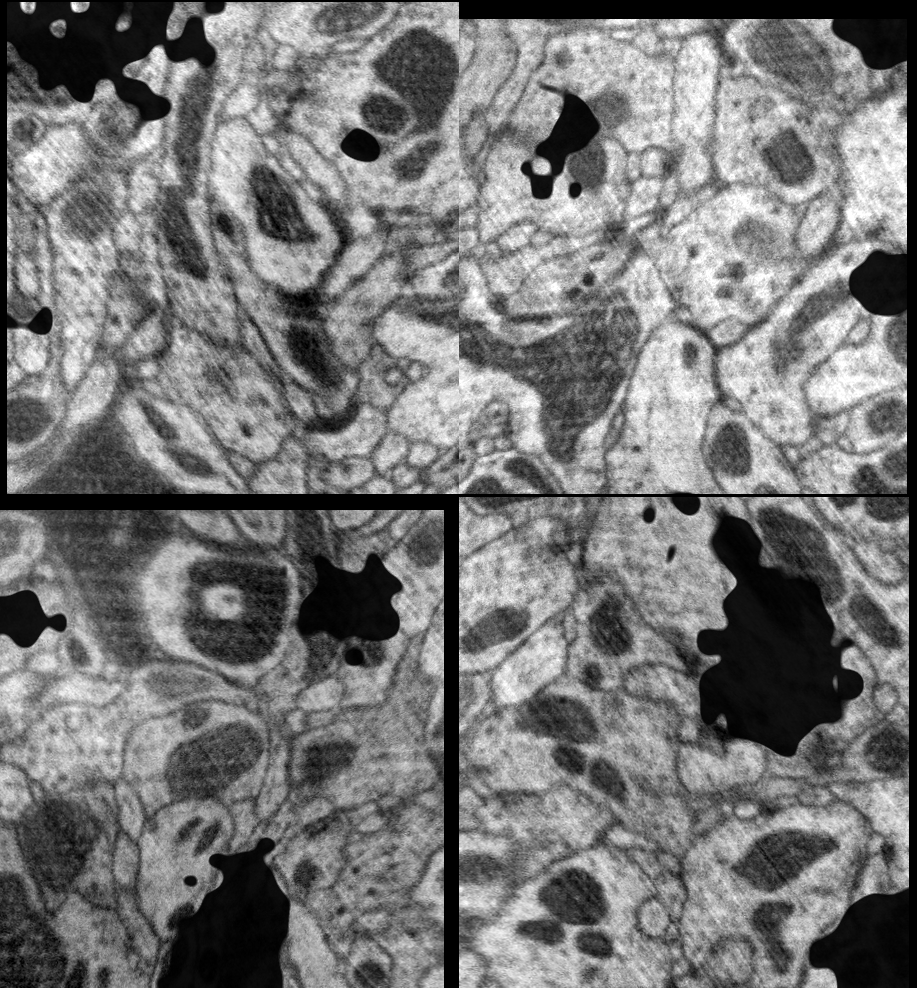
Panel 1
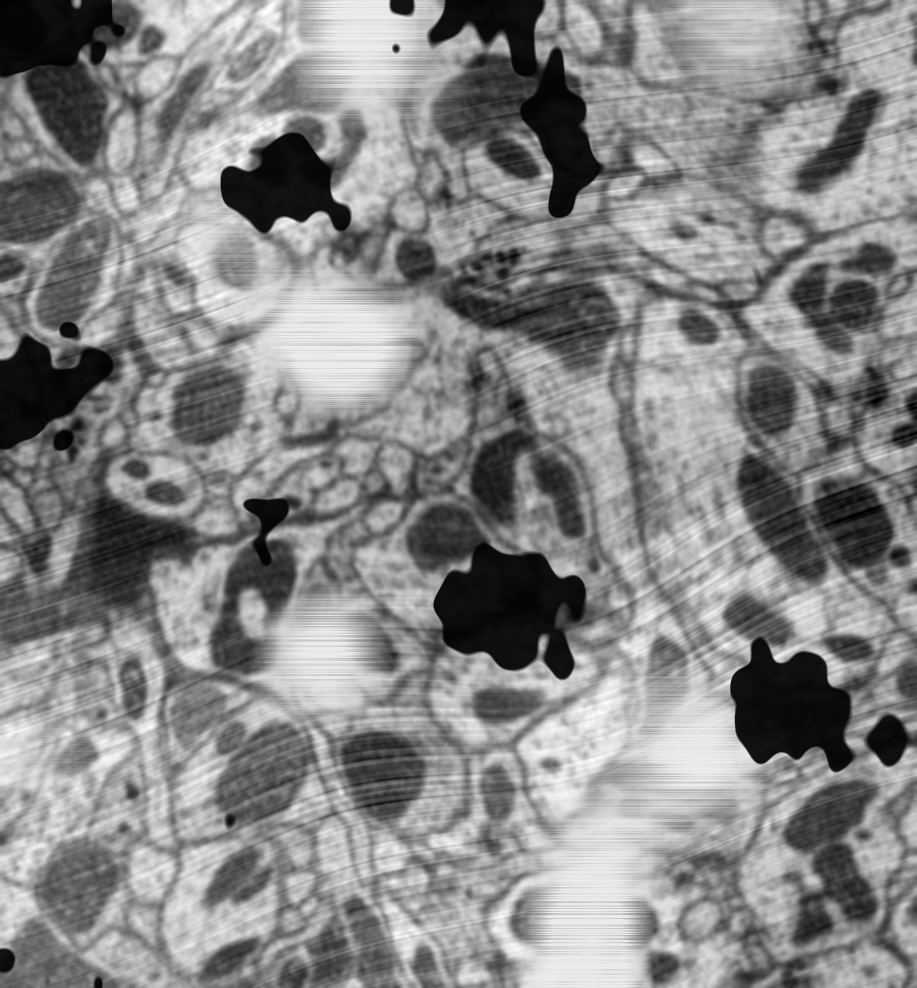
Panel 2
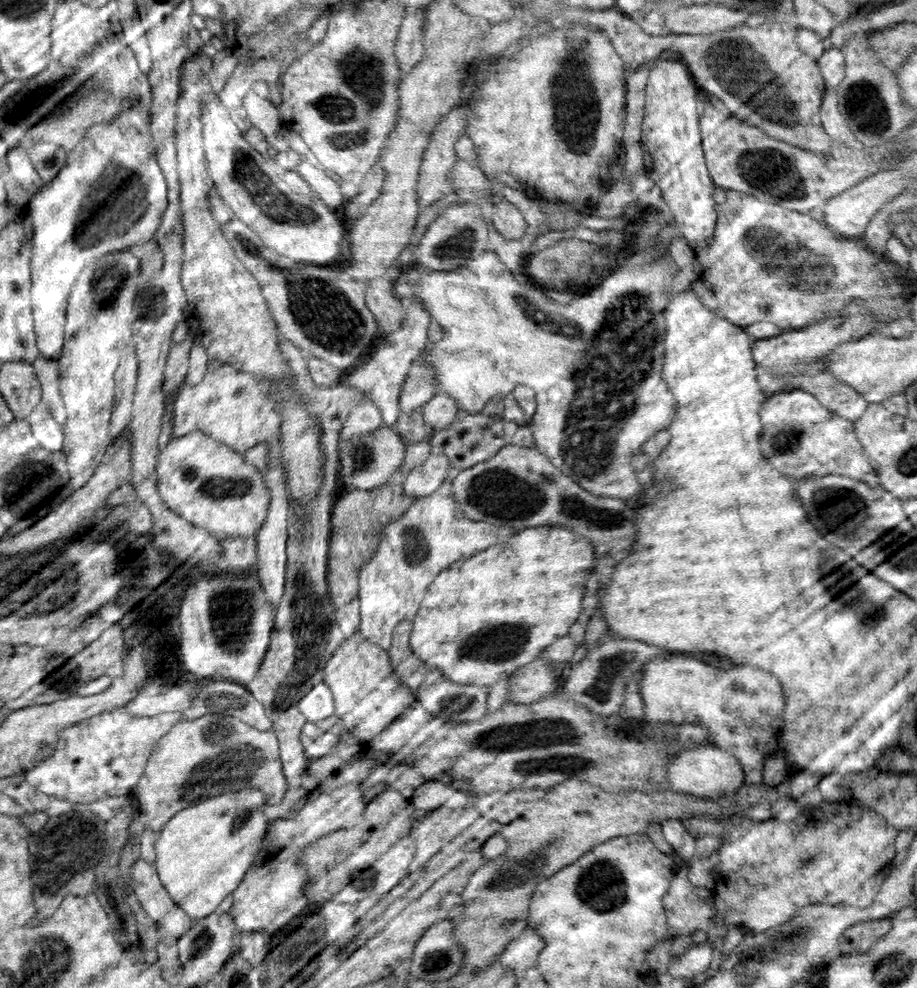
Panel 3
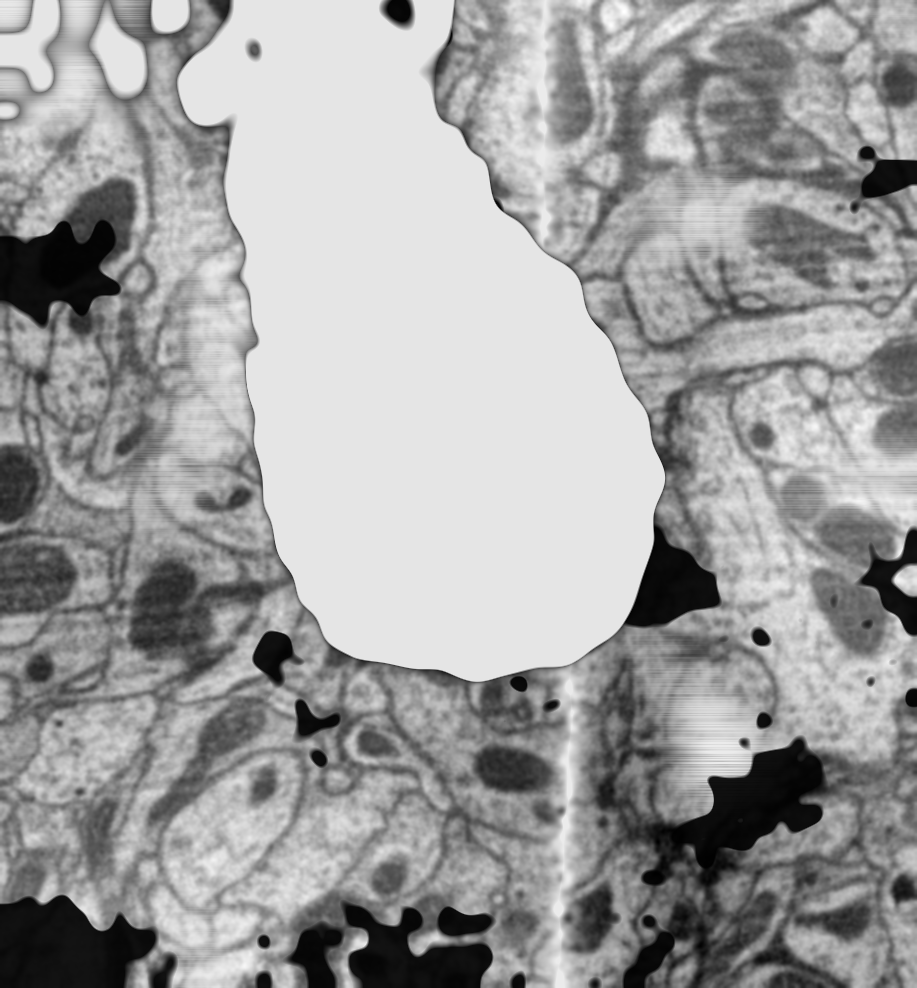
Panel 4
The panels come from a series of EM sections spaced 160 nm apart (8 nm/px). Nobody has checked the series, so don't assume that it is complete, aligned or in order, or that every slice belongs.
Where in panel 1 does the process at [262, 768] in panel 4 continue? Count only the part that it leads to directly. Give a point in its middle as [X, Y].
[181, 856]

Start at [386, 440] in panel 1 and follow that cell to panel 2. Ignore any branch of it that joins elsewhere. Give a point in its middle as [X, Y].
[359, 457]

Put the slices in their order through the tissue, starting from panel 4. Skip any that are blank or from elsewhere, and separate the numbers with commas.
4, 3, 1, 2

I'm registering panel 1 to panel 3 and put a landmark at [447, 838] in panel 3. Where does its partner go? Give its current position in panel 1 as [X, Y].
[406, 839]

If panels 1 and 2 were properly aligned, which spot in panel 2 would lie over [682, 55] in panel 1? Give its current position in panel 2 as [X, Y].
[573, 43]

